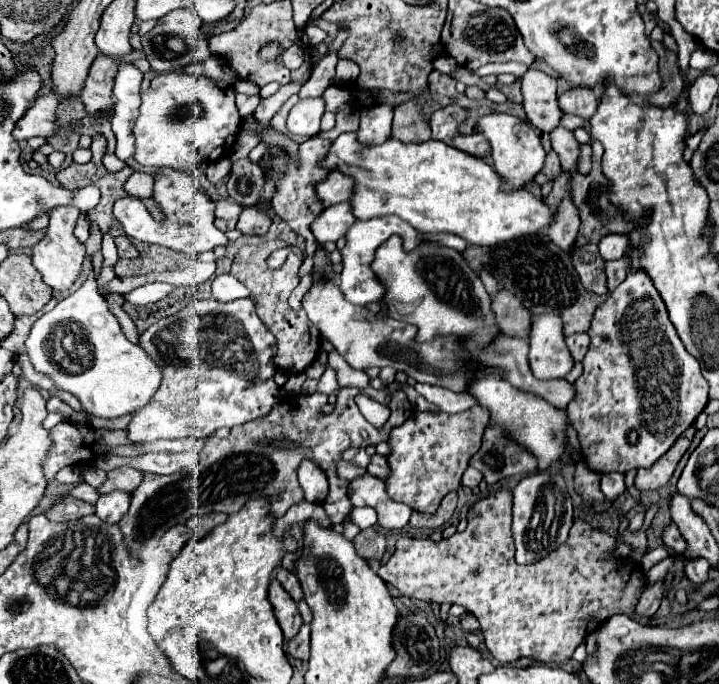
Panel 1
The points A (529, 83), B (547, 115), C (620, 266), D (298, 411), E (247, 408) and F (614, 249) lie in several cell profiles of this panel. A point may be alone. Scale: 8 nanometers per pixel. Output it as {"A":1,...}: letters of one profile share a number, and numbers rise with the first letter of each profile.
{"A":1,"B":1,"C":2,"D":3,"E":4,"F":5}

